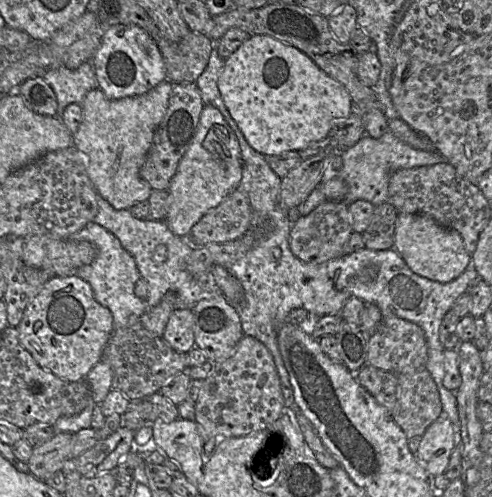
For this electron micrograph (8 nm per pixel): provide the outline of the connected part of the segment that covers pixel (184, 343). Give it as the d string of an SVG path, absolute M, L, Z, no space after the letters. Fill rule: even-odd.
M190 309L174 310L164 328L162 339L174 350L186 354L193 347L194 318Z

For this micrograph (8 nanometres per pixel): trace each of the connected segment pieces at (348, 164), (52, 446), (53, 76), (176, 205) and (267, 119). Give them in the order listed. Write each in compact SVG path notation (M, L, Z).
M390 131L376 139L364 133L354 146L343 150L340 156L342 167L337 177L341 178L348 188L348 192L342 200L346 205L356 200L366 200L373 206L388 202L388 182L394 171L447 162L437 151L413 148L399 140Z
M56 432L40 446L33 447L32 454L26 462L30 472L37 479L43 480L55 471L70 467L72 435L74 433Z
M93 58L70 70L64 66L50 69L42 78L53 89L57 97L56 118L61 118L64 109L72 103L81 105L86 94L97 88Z
M204 105L194 137L170 181L170 204L165 222L179 237L188 237L192 227L209 210L237 189L242 177L242 160L237 138L220 111Z
M250 35L225 60L217 84L226 108L246 141L262 155L300 151L326 138L331 122L337 118L347 118L352 112L350 95L340 82L327 75L302 51L268 35Z

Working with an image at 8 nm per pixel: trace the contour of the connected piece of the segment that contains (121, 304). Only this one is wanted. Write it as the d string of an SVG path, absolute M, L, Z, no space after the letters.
M94 222L88 223L81 230L65 239L69 241L88 241L96 249L95 259L90 264L79 268L75 275L88 282L96 301L111 311L114 330L140 321L147 310L147 303L134 294L134 286L141 276L134 258L121 246L119 240Z

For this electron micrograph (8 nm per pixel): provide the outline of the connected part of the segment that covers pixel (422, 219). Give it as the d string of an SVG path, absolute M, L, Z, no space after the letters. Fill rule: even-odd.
M397 213L393 249L415 274L440 283L448 283L456 279L471 262L471 254L466 250L459 232L443 227L425 214Z

